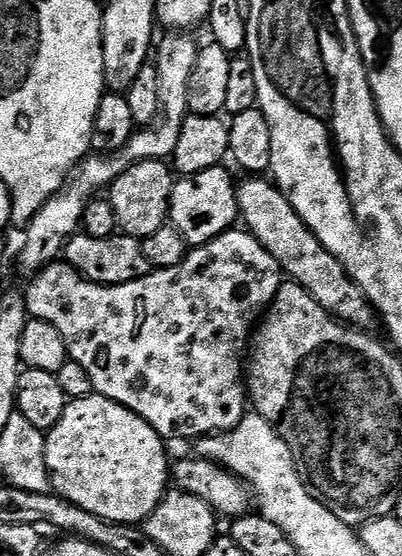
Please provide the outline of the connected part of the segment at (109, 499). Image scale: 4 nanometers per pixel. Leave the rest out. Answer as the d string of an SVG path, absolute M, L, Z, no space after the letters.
M93 395L69 400L62 419L58 419L58 423L54 428L47 430L44 442L46 443L46 467L48 468L48 474L52 476L53 490L59 493L61 497L66 498L70 503L90 511L90 515L98 515L102 519L113 521L114 523L139 526L148 520L150 514L158 507L158 503L162 500L164 494L169 492L170 460L168 461L168 453L164 450L164 445L166 445L165 438L159 437L154 431L154 427L150 427L150 423L146 423L146 419L142 419L134 411L130 411L126 407L122 407L105 397Z

